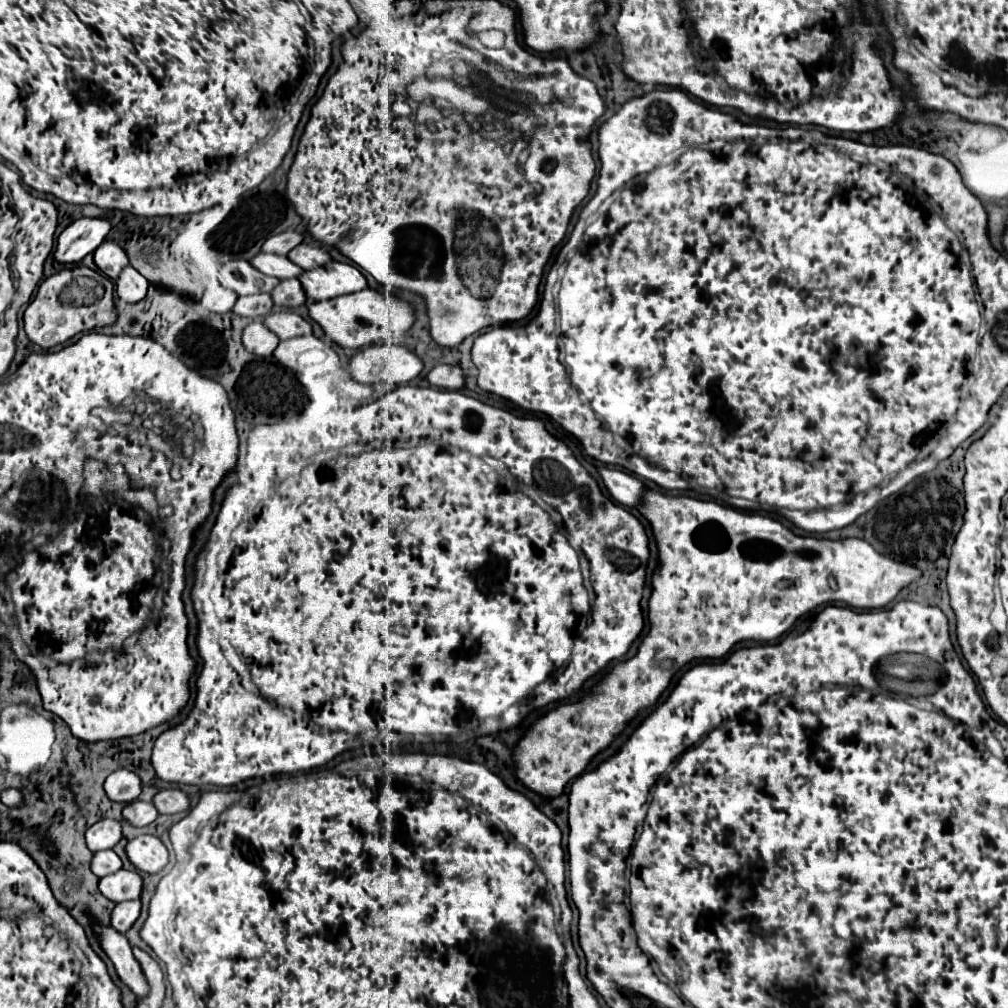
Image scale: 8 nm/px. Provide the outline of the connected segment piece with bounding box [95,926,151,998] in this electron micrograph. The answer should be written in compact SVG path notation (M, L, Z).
M95 926L95 932L99 934L101 948L105 950L105 954L115 964L115 970L117 970L119 978L133 990L133 994L137 998L145 998L149 994L151 986L149 986L147 978L143 976L141 964L135 960L133 952L131 952L131 946L129 946L127 938L113 928L103 930L103 926Z

